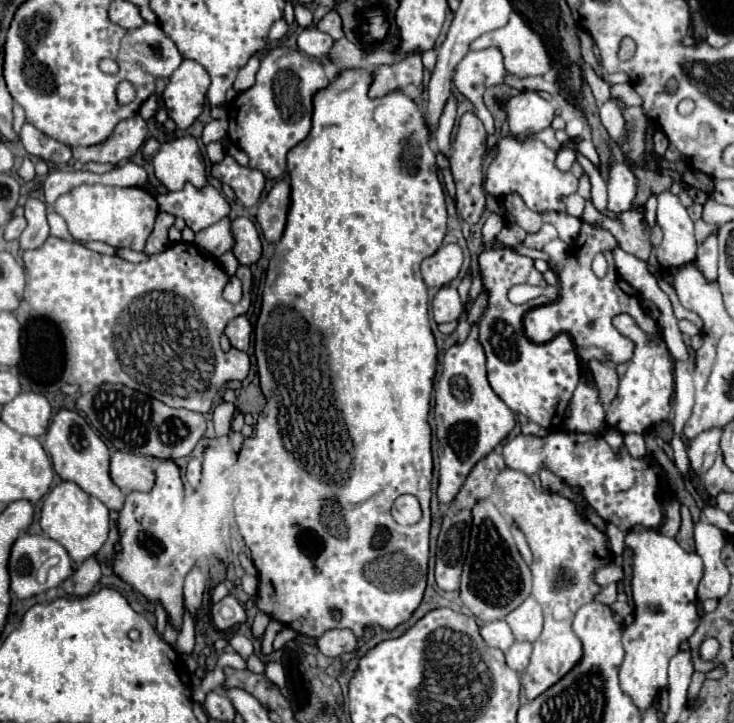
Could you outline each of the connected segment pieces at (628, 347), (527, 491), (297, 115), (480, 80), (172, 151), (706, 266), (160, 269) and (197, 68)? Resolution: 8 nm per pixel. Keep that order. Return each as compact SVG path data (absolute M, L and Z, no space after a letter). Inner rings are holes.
M582 224L582 230L576 238L576 242L572 244L570 256L572 262L568 262L560 272L558 272L558 280L560 280L560 296L558 302L550 302L538 308L532 308L526 316L524 316L524 330L526 336L532 342L548 342L554 336L566 332L572 336L574 344L576 344L576 352L578 356L588 362L588 360L604 360L606 364L622 364L628 362L632 358L632 350L634 344L630 338L622 336L616 326L612 324L614 316L618 314L630 314L634 318L634 322L644 328L646 332L650 330L652 334L658 334L660 328L658 324L646 316L646 312L640 308L640 294L636 298L636 290L618 276L616 266L614 266L614 258L612 258L612 248L616 248L616 240L612 234L608 234L604 228L598 226L590 226L590 224ZM596 254L604 254L608 260L608 272L606 276L598 278L592 272L592 260Z
M510 468L502 470L496 478L496 486L500 488L504 512L516 520L530 544L534 556L530 566L534 576L532 596L544 612L544 630L534 642L532 660L522 674L524 692L528 700L534 700L582 660L582 642L572 632L570 620L580 606L594 602L596 594L602 590L602 586L594 582L594 572L610 564L610 542L600 528L580 516L578 506L570 498L536 490L532 480L522 472Z
M286 46L266 54L256 74L256 84L240 92L228 106L228 140L244 150L252 168L260 168L268 180L276 180L286 172L286 154L302 142L312 128L314 94L326 88L330 80L318 60L304 56L300 50Z
M486 48L486 50L480 50L480 52L472 52L470 50L460 60L460 64L456 66L456 72L454 72L454 88L460 94L464 94L474 104L476 116L482 120L482 124L484 124L484 128L486 128L488 134L494 132L494 120L492 120L492 116L488 116L488 110L486 110L484 102L482 102L482 94L484 94L486 88L498 86L498 84L506 84L506 86L512 86L512 88L518 88L518 90L546 90L546 84L544 84L544 80L540 76L536 76L536 78L516 78L516 76L508 76L506 70L504 70L504 64L502 64L500 50L496 50L496 48Z
M192 136L170 140L160 146L154 160L154 174L168 190L180 190L186 182L204 188L206 166L200 148Z
M710 234L704 242L700 242L696 260L692 262L696 264L696 268L700 268L700 272L704 274L708 282L716 282L716 264L718 264L718 244L716 242L718 242L716 234Z
M48 236L48 240L44 242L42 248L38 250L28 250L24 252L24 268L26 268L26 290L24 290L24 300L22 304L32 308L34 312L38 312L40 316L44 318L50 318L52 322L58 324L58 328L62 330L62 336L64 336L64 350L66 350L66 374L70 376L72 382L76 384L104 384L104 382L110 382L110 384L124 384L132 390L138 390L146 396L152 396L172 408L186 408L186 410L194 410L194 412L200 412L200 414L206 414L214 402L214 396L232 380L244 380L250 372L250 358L246 352L240 352L240 350L228 350L224 352L220 348L220 334L224 332L226 324L240 316L240 314L246 314L248 308L250 308L250 286L252 286L252 274L250 274L250 268L246 266L238 266L236 270L236 276L242 280L242 288L244 288L244 296L238 304L230 304L222 298L222 290L228 282L228 274L224 272L224 268L210 256L204 256L204 252L200 252L194 244L186 244L186 242L178 242L178 244L172 244L168 246L164 252L160 254L154 254L150 256L146 262L140 262L140 264L132 264L132 262L126 262L122 260L120 256L106 256L106 254L98 254L78 242L68 242L68 240L62 240L62 238L54 238L54 236Z
M182 60L180 68L170 76L168 86L162 92L168 116L178 128L186 130L202 112L210 76L196 60Z

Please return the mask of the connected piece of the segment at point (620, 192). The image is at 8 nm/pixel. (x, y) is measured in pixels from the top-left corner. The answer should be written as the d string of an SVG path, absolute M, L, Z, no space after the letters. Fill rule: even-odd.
M614 164L608 180L608 209L616 214L635 209L636 178L626 164Z

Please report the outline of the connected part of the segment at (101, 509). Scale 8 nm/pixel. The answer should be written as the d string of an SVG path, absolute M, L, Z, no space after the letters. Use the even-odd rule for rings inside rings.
M60 482L44 500L40 526L46 536L60 542L74 564L82 564L88 556L96 556L108 538L108 508L94 496L88 496L72 482Z

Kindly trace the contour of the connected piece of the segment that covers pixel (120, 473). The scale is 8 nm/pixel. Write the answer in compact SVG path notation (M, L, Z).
M114 452L110 458L110 476L124 492L150 492L156 482L156 474L150 458L136 456L130 452Z

